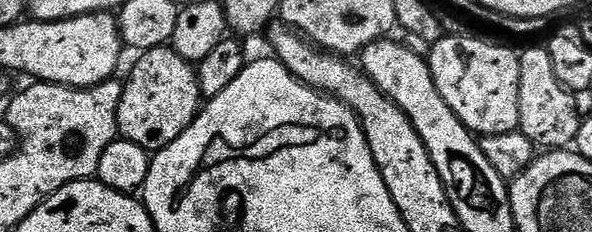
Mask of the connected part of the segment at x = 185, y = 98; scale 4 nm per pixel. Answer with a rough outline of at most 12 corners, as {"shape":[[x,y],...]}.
{"shape":[[149,49],[126,78],[118,136],[158,151],[201,108],[194,64]]}

